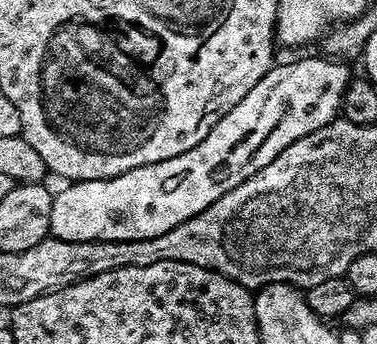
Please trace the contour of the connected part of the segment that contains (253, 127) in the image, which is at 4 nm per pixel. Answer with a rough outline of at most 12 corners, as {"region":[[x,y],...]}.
{"region":[[274,63],[199,146],[53,197],[67,242],[195,218],[338,119],[350,65]]}

